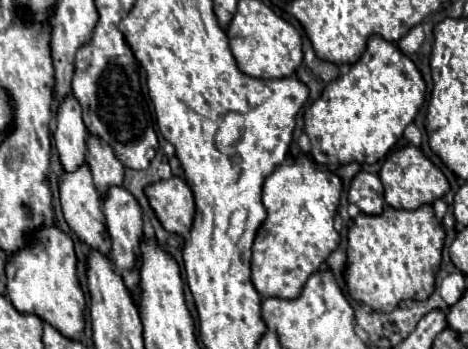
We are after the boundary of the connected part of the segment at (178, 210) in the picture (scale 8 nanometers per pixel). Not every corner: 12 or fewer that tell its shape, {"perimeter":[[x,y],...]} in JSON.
{"perimeter":[[183,179],[151,183],[145,195],[165,231],[189,235],[195,201]]}

